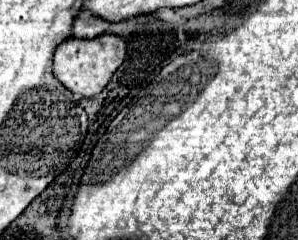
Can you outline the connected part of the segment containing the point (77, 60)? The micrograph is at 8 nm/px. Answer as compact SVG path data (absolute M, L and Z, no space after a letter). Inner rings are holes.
M101 34L93 40L77 40L77 38L69 38L65 40L57 50L55 50L55 64L53 64L53 72L55 78L69 88L75 94L85 96L95 96L99 94L111 80L111 76L115 74L115 70L123 64L127 54L127 46L125 42L115 36L115 34Z

